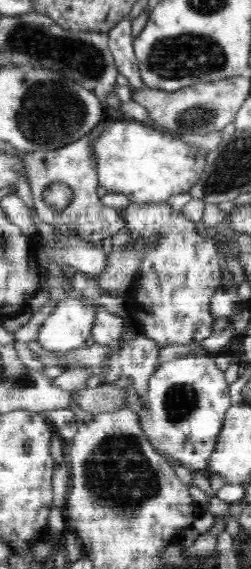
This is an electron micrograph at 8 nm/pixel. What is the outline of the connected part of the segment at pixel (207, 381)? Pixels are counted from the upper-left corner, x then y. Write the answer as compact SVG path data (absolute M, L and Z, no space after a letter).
M188 354L182 358L175 358L171 362L162 362L160 368L154 371L149 379L146 396L142 398L144 404L137 413L142 423L144 434L148 442L156 448L156 453L162 457L172 456L191 471L209 473L209 460L216 447L227 410L232 406L229 394L229 383L226 381L224 371L216 364L214 355Z

